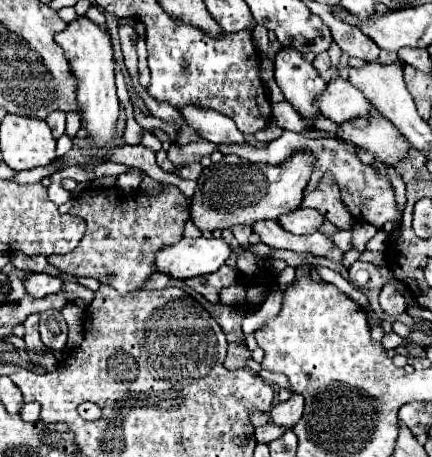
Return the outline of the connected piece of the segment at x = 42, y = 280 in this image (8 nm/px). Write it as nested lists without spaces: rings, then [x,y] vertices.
[[[29,274],[23,280],[25,292],[33,298],[43,298],[49,294],[57,294],[63,286],[63,280],[59,276],[49,276],[49,274]]]

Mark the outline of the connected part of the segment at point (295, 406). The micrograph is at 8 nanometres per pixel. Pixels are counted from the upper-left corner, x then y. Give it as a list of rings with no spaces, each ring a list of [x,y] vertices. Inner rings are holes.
[[[293,394],[287,402],[277,402],[271,410],[271,420],[277,426],[285,426],[285,428],[293,428],[299,418],[303,414],[303,398]]]

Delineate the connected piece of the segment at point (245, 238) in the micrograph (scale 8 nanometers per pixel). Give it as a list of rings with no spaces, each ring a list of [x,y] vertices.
[[[233,226],[231,228],[231,232],[233,232],[233,236],[237,238],[237,242],[239,242],[239,246],[249,246],[249,234],[253,232],[249,226]]]

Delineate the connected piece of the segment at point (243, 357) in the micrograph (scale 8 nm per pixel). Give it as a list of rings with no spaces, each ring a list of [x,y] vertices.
[[[229,344],[227,358],[225,358],[223,366],[227,370],[239,370],[239,368],[247,366],[249,358],[251,358],[251,350],[245,344]]]

